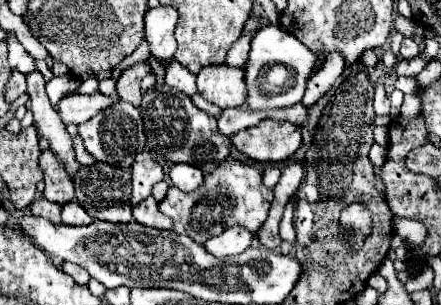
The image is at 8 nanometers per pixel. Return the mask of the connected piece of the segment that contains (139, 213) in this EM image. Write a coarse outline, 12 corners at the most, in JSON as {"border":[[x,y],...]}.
{"border":[[154,197],[134,205],[134,219],[146,227],[172,229]]}

